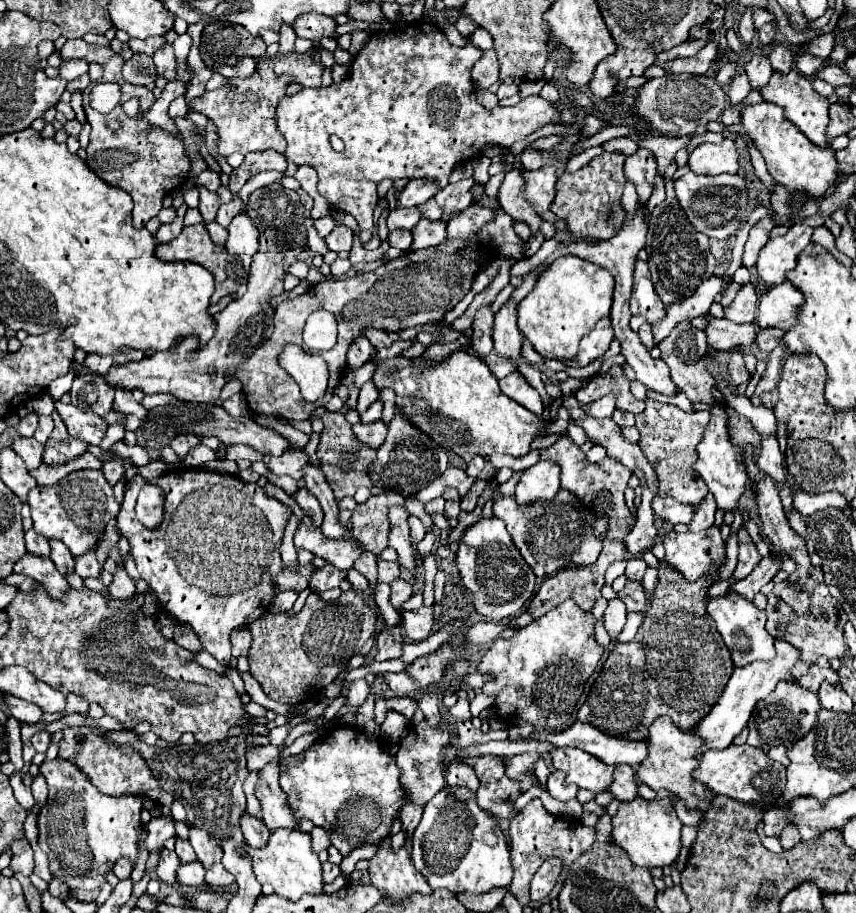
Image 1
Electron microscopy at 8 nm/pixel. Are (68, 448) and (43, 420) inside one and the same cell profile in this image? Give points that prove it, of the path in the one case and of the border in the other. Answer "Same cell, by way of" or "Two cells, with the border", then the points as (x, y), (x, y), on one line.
Two cells, with the border (43, 446), (48, 442), (48, 439), (50, 438), (52, 431), (54, 430), (54, 422), (51, 415)

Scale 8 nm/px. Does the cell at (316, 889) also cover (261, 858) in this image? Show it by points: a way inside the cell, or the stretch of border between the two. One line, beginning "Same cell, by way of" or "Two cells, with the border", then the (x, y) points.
Same cell, by way of (289, 866)

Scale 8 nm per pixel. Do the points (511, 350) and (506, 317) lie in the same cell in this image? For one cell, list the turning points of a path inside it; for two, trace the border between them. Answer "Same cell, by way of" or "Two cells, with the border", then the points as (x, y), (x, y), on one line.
Same cell, by way of (514, 334)

